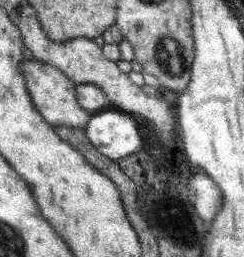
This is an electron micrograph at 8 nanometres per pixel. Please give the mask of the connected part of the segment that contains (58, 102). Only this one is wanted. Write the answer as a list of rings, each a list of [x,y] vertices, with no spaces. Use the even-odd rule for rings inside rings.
[[[26,60],[21,64],[21,71],[32,104],[46,124],[49,124],[52,128],[54,126],[68,126],[76,129],[84,128],[91,114],[80,108],[75,97],[76,84],[68,80],[68,77],[64,76],[63,72],[60,72],[55,66],[40,61]]]

